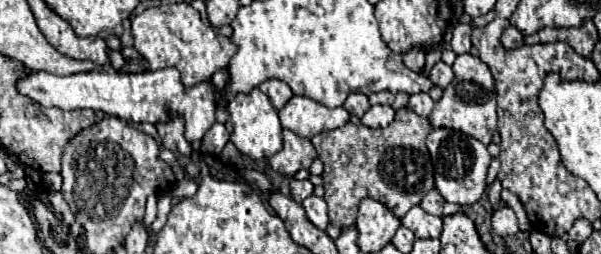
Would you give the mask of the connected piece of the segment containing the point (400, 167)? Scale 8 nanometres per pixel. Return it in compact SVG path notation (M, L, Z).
M399 109L395 113L395 119L389 123L387 129L369 129L365 125L353 125L347 123L339 129L333 131L321 131L317 133L311 143L317 151L317 157L323 161L323 189L325 195L323 199L329 205L329 221L339 227L351 227L355 223L357 217L357 207L359 201L365 197L371 197L379 203L383 203L385 207L389 207L399 219L405 217L405 213L413 207L419 205L421 199L435 187L433 183L433 165L429 161L429 151L425 147L425 139L431 131L429 119L427 117L419 117L417 113L413 113L411 109Z

